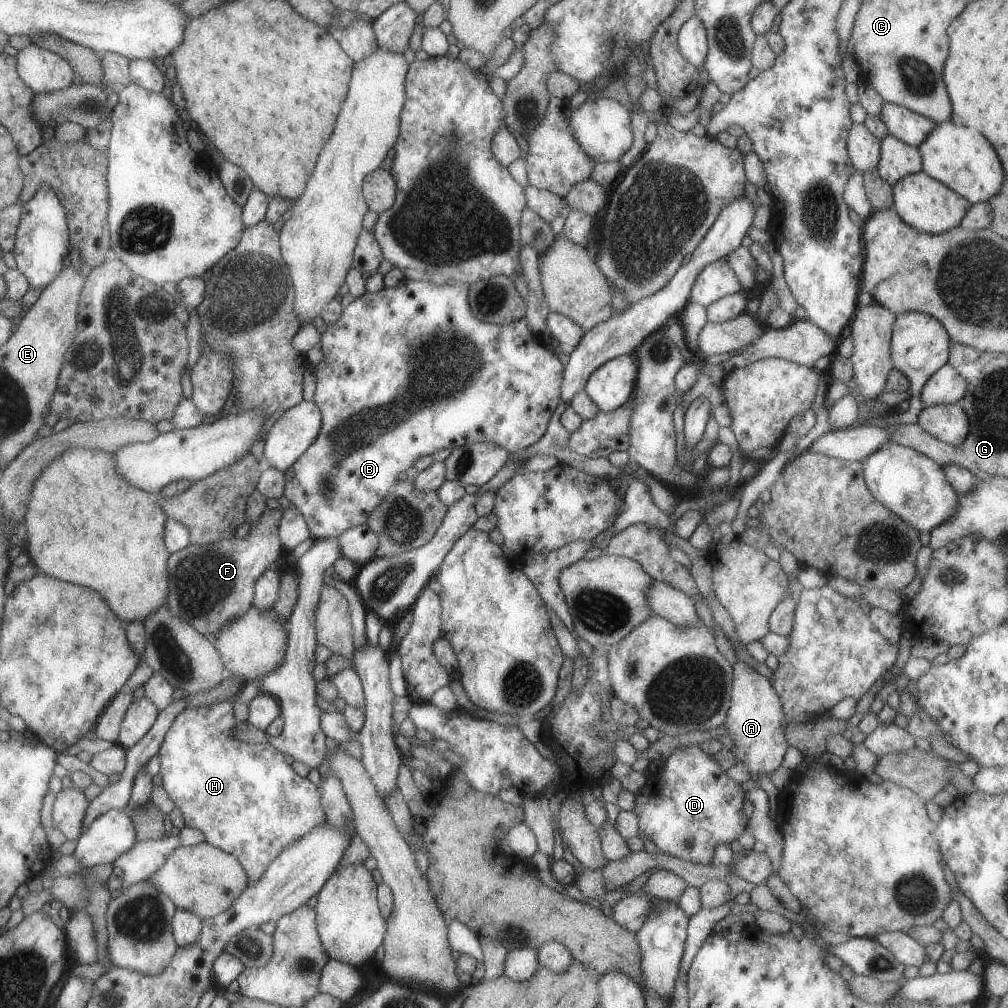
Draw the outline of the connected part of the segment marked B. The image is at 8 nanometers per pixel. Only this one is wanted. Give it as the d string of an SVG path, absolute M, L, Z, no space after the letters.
M404 279L391 288L383 286L374 293L363 292L351 304L342 307L337 322L326 325L325 332L321 334L317 344L322 350L323 358L313 369L315 392L312 401L320 410L319 434L307 447L307 450L287 470L282 472L284 474L284 496L299 510L313 540L336 538L348 528L367 525L369 514L391 492L392 486L398 483L398 474L411 468L415 460L421 456L433 454L442 448L453 450L458 446L489 441L491 444L501 446L509 454L513 454L519 450L525 450L527 446L537 442L545 434L551 414L555 410L555 406L561 402L559 388L561 388L561 374L563 374L564 367L556 354L531 334L531 330L525 322L525 316L509 325L493 325L477 320L469 312L469 306L467 306L469 304L468 290L467 283L437 286L430 282Z

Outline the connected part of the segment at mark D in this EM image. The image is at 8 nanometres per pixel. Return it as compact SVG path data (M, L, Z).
M699 744L675 749L663 758L661 765L649 772L643 786L634 794L633 812L637 816L637 830L655 844L657 850L667 856L707 866L713 861L713 852L719 844L730 844L746 829L743 814L744 789L737 781L728 778L725 770L705 754Z

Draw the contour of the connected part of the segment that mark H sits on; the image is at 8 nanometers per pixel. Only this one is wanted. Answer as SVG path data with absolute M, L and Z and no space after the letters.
M227 700L217 702L217 704L211 704L201 708L184 708L177 713L177 716L171 721L169 730L163 737L161 746L158 748L160 769L158 770L159 776L161 776L161 786L166 792L169 800L171 800L173 806L179 810L183 817L185 827L189 827L195 830L199 830L203 836L205 836L205 842L209 843L219 850L223 850L227 854L231 854L239 866L243 868L247 875L248 884L257 882L265 868L271 864L273 858L277 858L277 854L281 850L285 850L289 844L297 842L299 838L303 838L305 834L309 834L313 828L317 828L321 822L325 822L325 814L323 806L321 806L321 796L319 794L318 785L311 783L306 777L300 777L297 775L291 766L283 758L283 754L268 744L253 744L247 742L241 742L233 736L233 728L237 726L237 720L233 716L233 705Z

